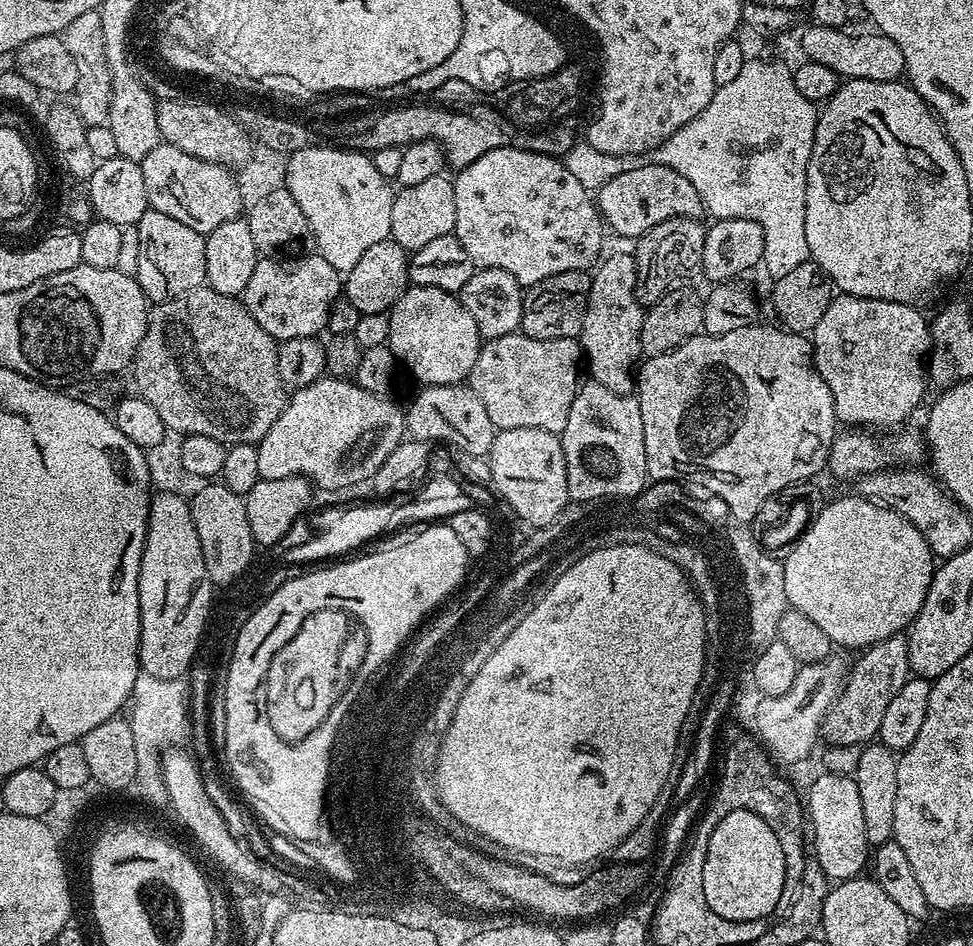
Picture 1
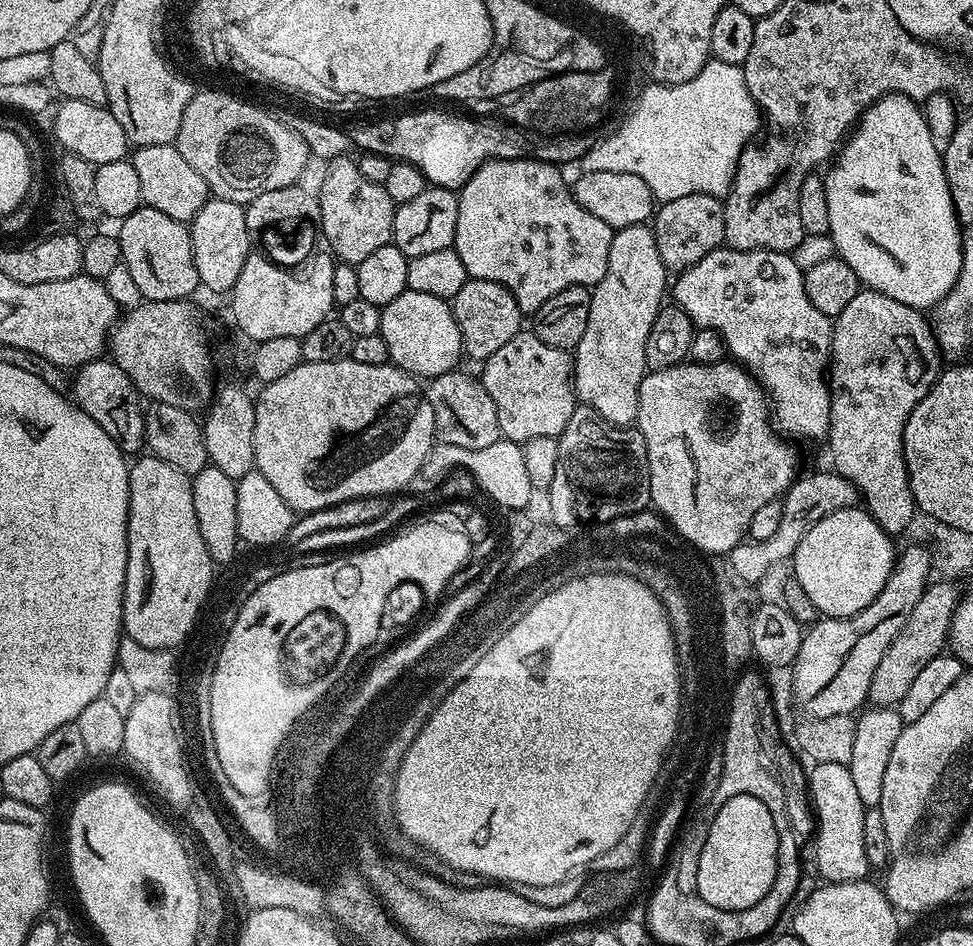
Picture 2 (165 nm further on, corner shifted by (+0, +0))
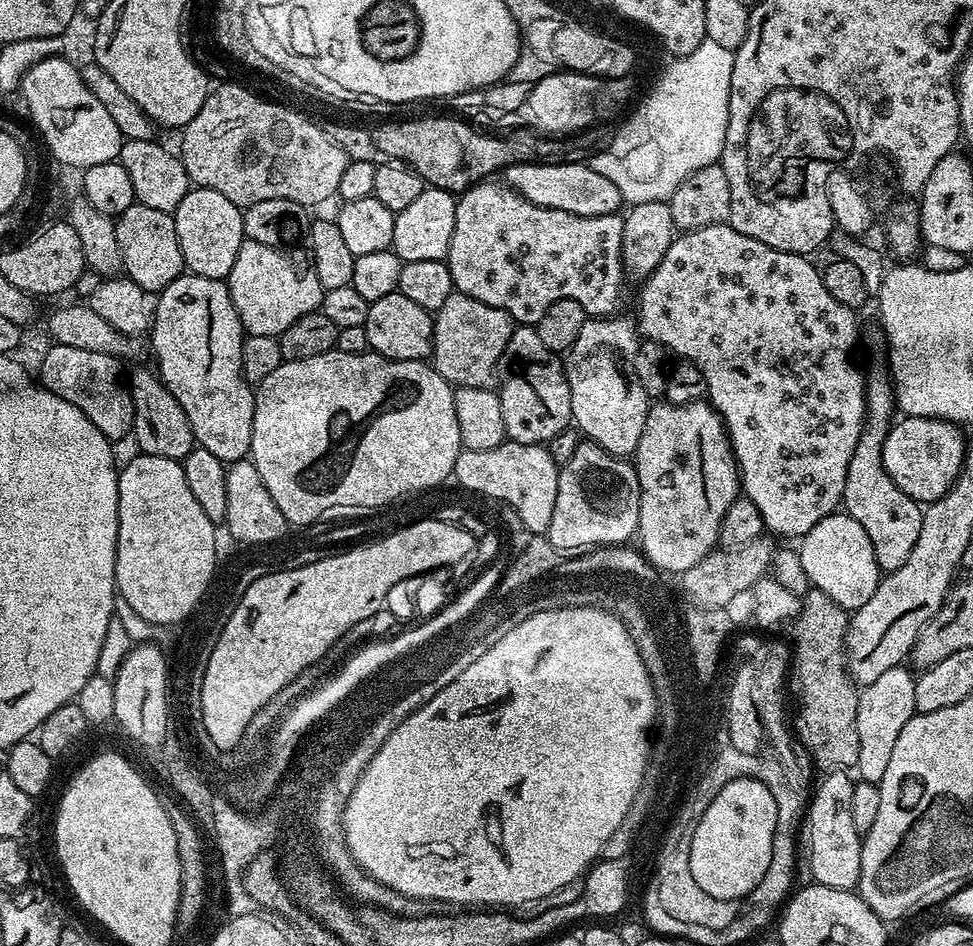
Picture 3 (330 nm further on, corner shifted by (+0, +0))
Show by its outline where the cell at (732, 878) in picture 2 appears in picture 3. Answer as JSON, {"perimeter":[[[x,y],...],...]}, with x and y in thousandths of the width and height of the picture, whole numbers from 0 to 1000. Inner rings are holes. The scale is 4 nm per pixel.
{"perimeter":[[[772,820],[761,825],[761,829],[748,829],[748,833],[744,833],[744,837],[740,837],[740,841],[736,844],[736,850],[728,854],[728,863],[724,863],[724,871],[719,871],[719,879],[715,879],[715,892],[711,892],[711,897],[709,897],[709,911],[711,922],[715,922],[715,930],[719,930],[719,934],[724,934],[728,943],[732,943],[732,947],[761,947],[761,943],[768,945],[769,939],[773,939],[773,934],[777,934],[777,930],[780,930],[781,922],[789,918],[789,895],[793,893],[793,870],[800,867],[798,855],[795,842],[789,831]]]}

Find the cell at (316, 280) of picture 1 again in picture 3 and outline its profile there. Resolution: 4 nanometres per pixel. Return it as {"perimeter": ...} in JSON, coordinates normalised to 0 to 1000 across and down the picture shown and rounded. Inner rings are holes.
{"perimeter":[[[252,254],[245,264],[245,273],[240,273],[240,285],[236,285],[232,299],[240,328],[245,328],[245,336],[254,354],[287,356],[294,345],[302,345],[306,336],[328,327],[334,307],[327,298],[327,290],[322,285],[321,276],[316,270],[303,271],[302,267],[300,264],[269,260],[269,256],[260,254]]]}

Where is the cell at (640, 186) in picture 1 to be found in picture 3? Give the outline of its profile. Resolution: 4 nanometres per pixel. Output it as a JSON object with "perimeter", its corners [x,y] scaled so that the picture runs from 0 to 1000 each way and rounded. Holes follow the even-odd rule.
{"perimeter":[[[602,171],[598,173],[529,173],[519,178],[516,190],[536,209],[565,222],[582,222],[595,228],[632,228],[642,215],[635,197],[614,184]]]}

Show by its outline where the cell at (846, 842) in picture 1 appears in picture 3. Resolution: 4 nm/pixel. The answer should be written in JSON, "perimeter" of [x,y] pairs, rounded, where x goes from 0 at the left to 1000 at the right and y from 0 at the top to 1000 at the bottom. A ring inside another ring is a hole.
{"perimeter":[[[851,814],[846,817],[847,820],[843,825],[843,830],[839,833],[839,838],[835,841],[835,847],[828,850],[828,873],[830,869],[830,918],[835,921],[834,929],[845,937],[853,937],[857,941],[877,942],[884,933],[884,916],[886,915],[886,882],[878,873],[878,864],[874,862],[874,842],[878,839],[878,825],[871,815],[867,814]]]}

